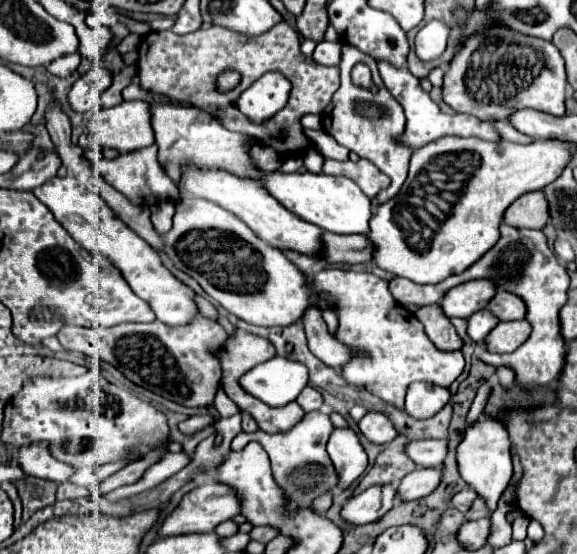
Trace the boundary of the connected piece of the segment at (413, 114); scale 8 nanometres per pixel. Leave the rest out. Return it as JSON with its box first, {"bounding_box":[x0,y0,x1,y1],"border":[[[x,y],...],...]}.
{"bounding_box":[378,61,498,149],"border":[[[378,61],[378,69],[380,69],[380,77],[384,81],[384,85],[388,87],[388,91],[398,99],[398,103],[404,107],[406,113],[406,131],[402,135],[402,143],[418,149],[430,141],[436,141],[438,137],[446,137],[446,135],[454,135],[454,137],[484,137],[488,141],[498,141],[498,133],[494,131],[494,127],[490,123],[478,121],[472,115],[444,115],[440,111],[440,107],[428,97],[428,93],[420,87],[420,81],[408,71],[408,67],[394,67],[388,61]]]}

